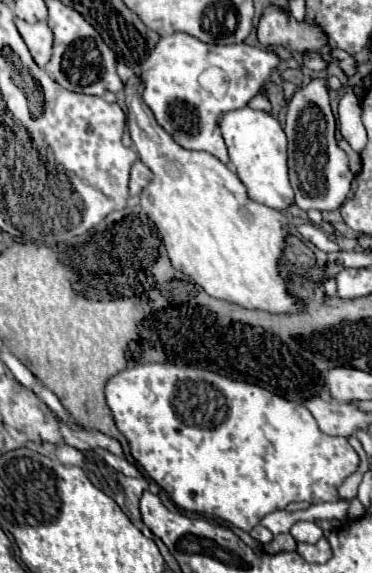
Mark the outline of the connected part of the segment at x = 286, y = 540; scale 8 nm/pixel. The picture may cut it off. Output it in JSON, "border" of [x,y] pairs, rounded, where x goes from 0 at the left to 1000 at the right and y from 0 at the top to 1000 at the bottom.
{"border":[[[745,932],[745,935],[734,939],[734,946],[723,946],[723,949],[712,949],[712,953],[707,953],[707,960],[712,960],[718,967],[788,963],[793,956],[798,956],[798,946],[788,942],[788,935],[782,935],[782,932]]]}

